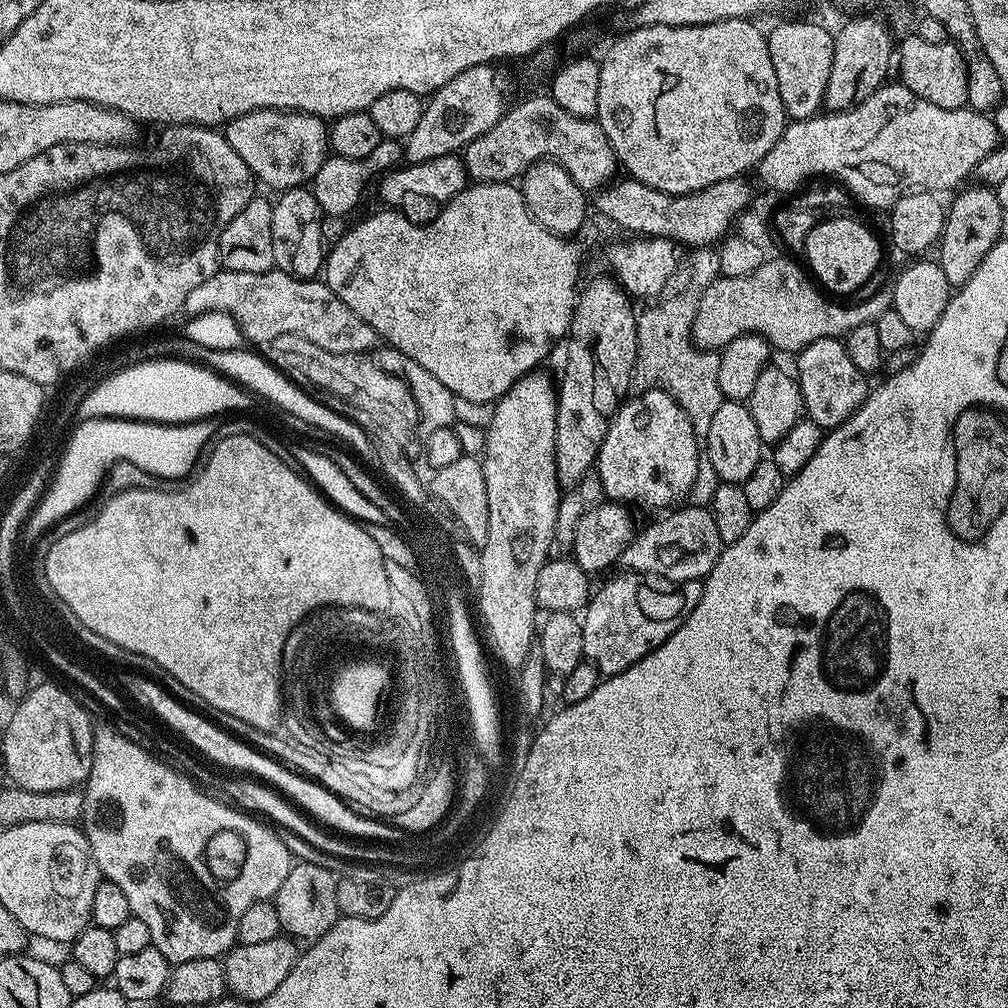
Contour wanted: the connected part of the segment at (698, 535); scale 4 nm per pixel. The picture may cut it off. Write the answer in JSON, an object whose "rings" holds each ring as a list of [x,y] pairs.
{"rings":[[[680,506],[665,516],[668,516],[665,520],[658,520],[633,535],[626,550],[622,550],[619,567],[664,582],[703,581],[710,570],[714,570],[714,562],[718,562],[722,551],[718,525],[714,523],[711,511],[708,508]]]}

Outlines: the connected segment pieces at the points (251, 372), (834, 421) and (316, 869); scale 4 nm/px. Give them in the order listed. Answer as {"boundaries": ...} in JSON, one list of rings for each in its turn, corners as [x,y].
{"boundaries":[[[[243,347],[222,350],[221,352],[215,352],[212,349],[204,348],[188,348],[188,352],[196,352],[196,355],[192,359],[193,361],[215,370],[231,381],[235,381],[236,384],[249,393],[255,394],[257,397],[261,392],[268,392],[268,397],[276,396],[275,407],[279,409],[281,413],[305,417],[308,421],[313,421],[317,425],[323,425],[324,428],[329,428],[334,432],[340,433],[340,436],[348,437],[348,440],[351,440],[352,444],[359,448],[366,451],[371,451],[373,449],[373,437],[369,435],[367,431],[364,433],[363,430],[359,428],[360,424],[357,423],[357,421],[349,420],[346,416],[339,416],[338,413],[335,414],[335,416],[328,416],[328,408],[325,404],[319,404],[313,396],[311,396],[309,400],[304,400],[306,393],[303,388],[301,388],[299,384],[295,384],[292,379],[285,376],[279,368],[275,368],[261,353],[259,356],[259,354],[256,353],[259,351],[244,351],[245,349]]],[[[818,338],[810,346],[795,353],[796,369],[794,375],[800,383],[802,402],[807,419],[818,427],[831,430],[846,422],[864,404],[870,391],[869,377],[854,366],[850,354],[844,349],[844,340],[836,338]]],[[[293,863],[292,869],[286,874],[286,882],[282,882],[274,897],[278,922],[289,937],[297,941],[311,942],[326,934],[326,930],[330,930],[336,925],[336,921],[341,919],[337,879],[337,873],[332,873],[320,864]]]]}

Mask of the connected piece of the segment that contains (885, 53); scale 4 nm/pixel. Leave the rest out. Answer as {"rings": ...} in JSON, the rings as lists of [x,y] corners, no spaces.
{"rings":[[[865,14],[845,21],[834,36],[834,66],[830,66],[830,82],[826,82],[824,95],[828,112],[842,112],[870,98],[884,87],[889,79],[888,67],[894,64],[894,37],[879,15]]]}

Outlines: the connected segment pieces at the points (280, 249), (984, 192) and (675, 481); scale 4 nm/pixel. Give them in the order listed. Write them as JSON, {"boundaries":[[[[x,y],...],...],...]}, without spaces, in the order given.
{"boundaries":[[[[290,188],[287,189],[281,196],[280,200],[273,203],[271,214],[271,242],[274,249],[274,266],[281,272],[288,273],[291,276],[300,279],[313,279],[319,275],[323,269],[323,264],[326,259],[326,243],[324,244],[324,213],[319,206],[311,189]]],[[[964,186],[955,193],[956,196],[946,208],[944,217],[944,233],[940,235],[938,249],[940,256],[938,262],[942,266],[942,274],[946,274],[946,282],[950,286],[965,284],[978,270],[982,258],[1001,239],[1004,228],[1004,208],[995,196],[993,189],[988,186]]],[[[644,390],[636,395],[640,396],[625,399],[616,409],[616,415],[609,419],[608,433],[596,455],[594,472],[599,476],[600,489],[609,501],[625,506],[637,504],[648,512],[656,512],[659,508],[668,510],[689,499],[698,474],[702,448],[696,445],[699,444],[698,438],[690,426],[690,418],[686,418],[682,406],[678,406],[670,394]]]]}

